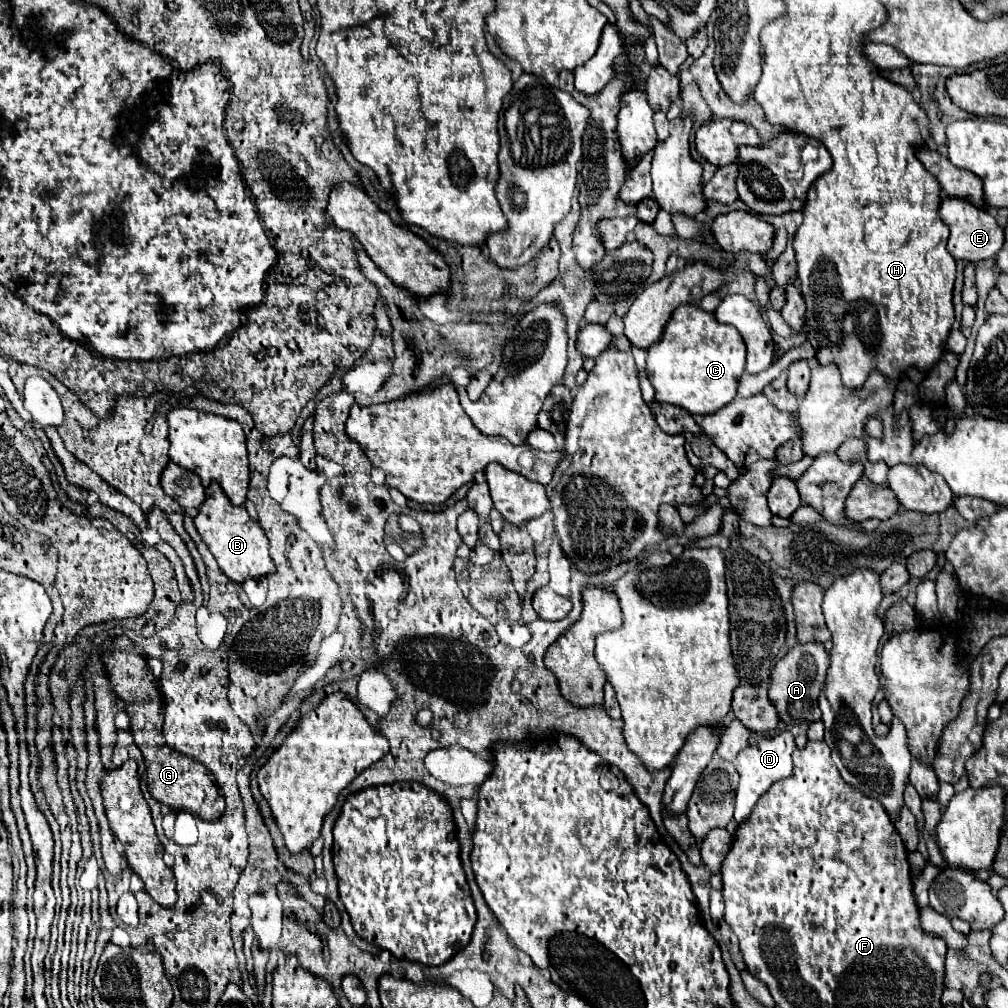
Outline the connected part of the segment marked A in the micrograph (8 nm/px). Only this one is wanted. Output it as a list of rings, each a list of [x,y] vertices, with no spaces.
[[[808,643],[808,645],[794,645],[784,659],[780,659],[772,671],[770,679],[770,701],[778,711],[778,717],[786,725],[810,725],[820,719],[818,709],[818,695],[826,681],[828,669],[828,653],[824,645]]]

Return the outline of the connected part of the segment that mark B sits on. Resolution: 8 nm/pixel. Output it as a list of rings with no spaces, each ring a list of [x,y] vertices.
[[[210,483],[206,487],[206,501],[200,505],[198,515],[194,517],[194,527],[208,545],[210,553],[216,557],[222,573],[234,583],[256,579],[274,571],[272,559],[268,555],[268,539],[264,535],[264,529],[258,521],[250,519],[244,507],[232,505],[218,483]]]

